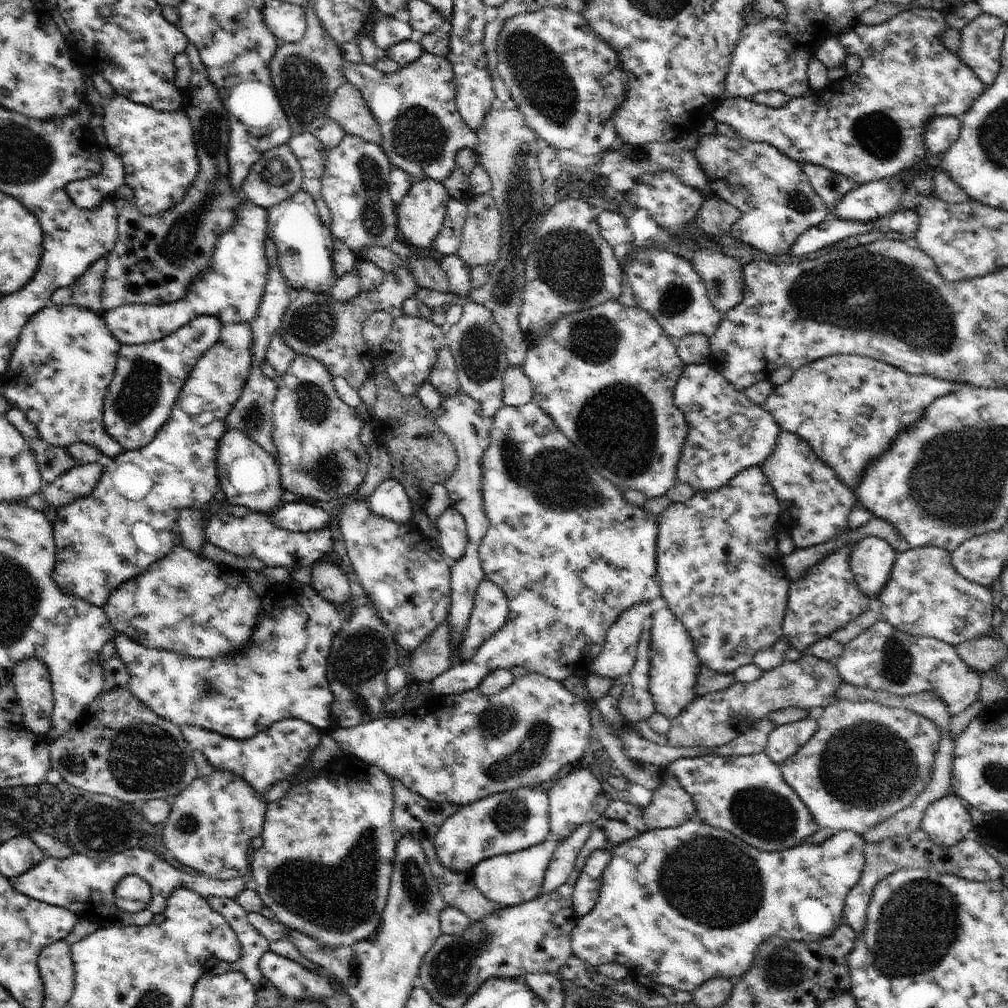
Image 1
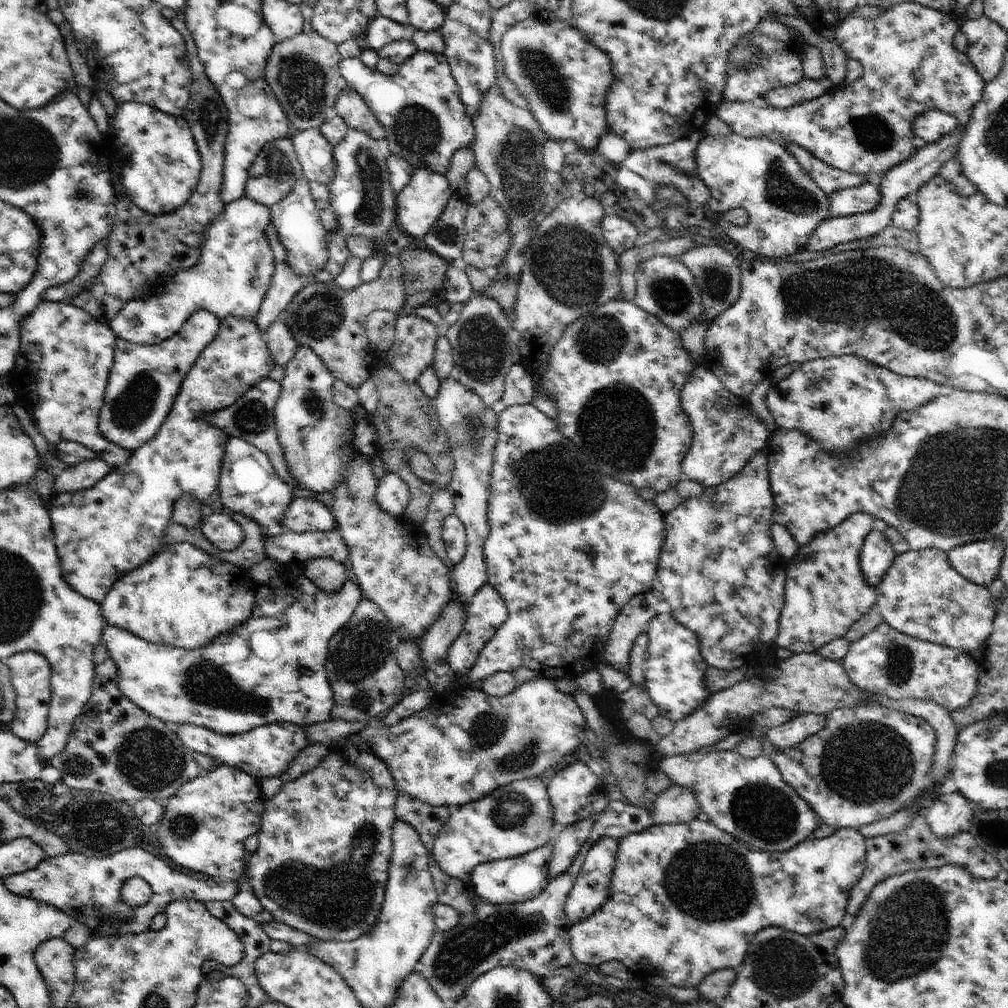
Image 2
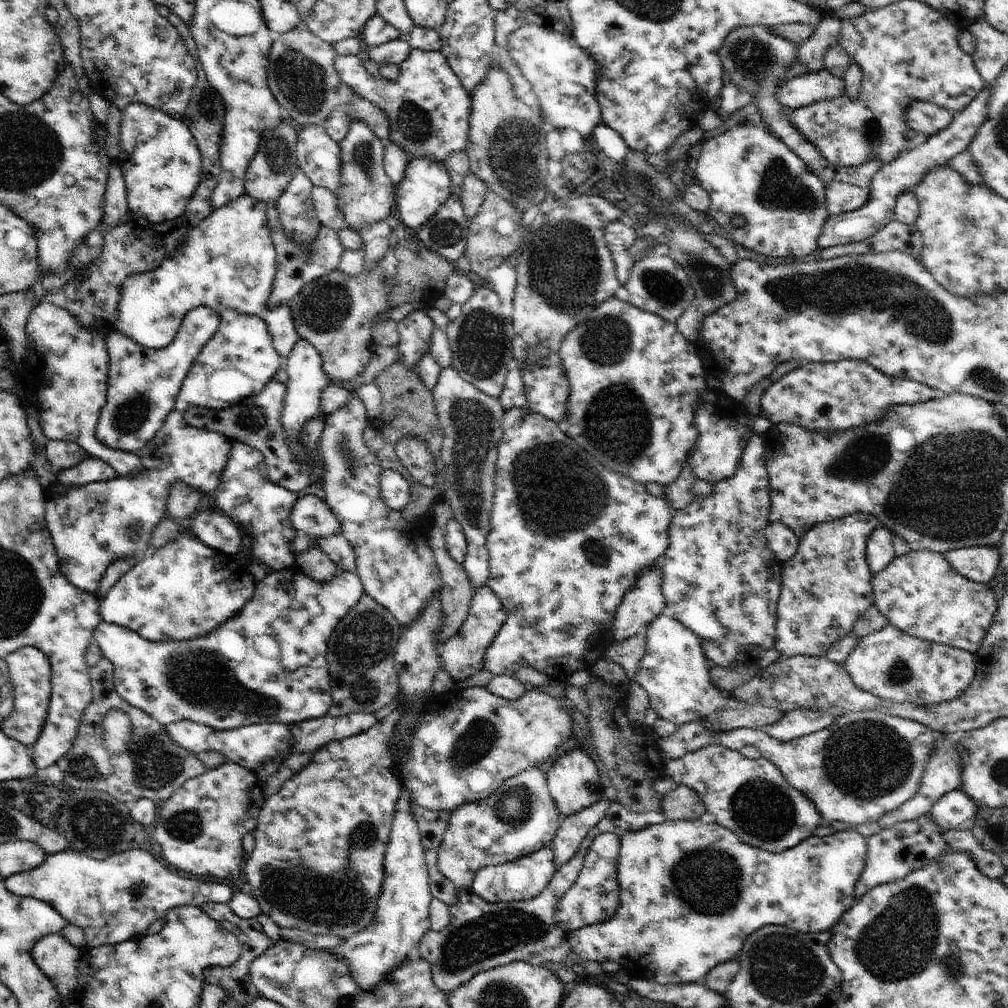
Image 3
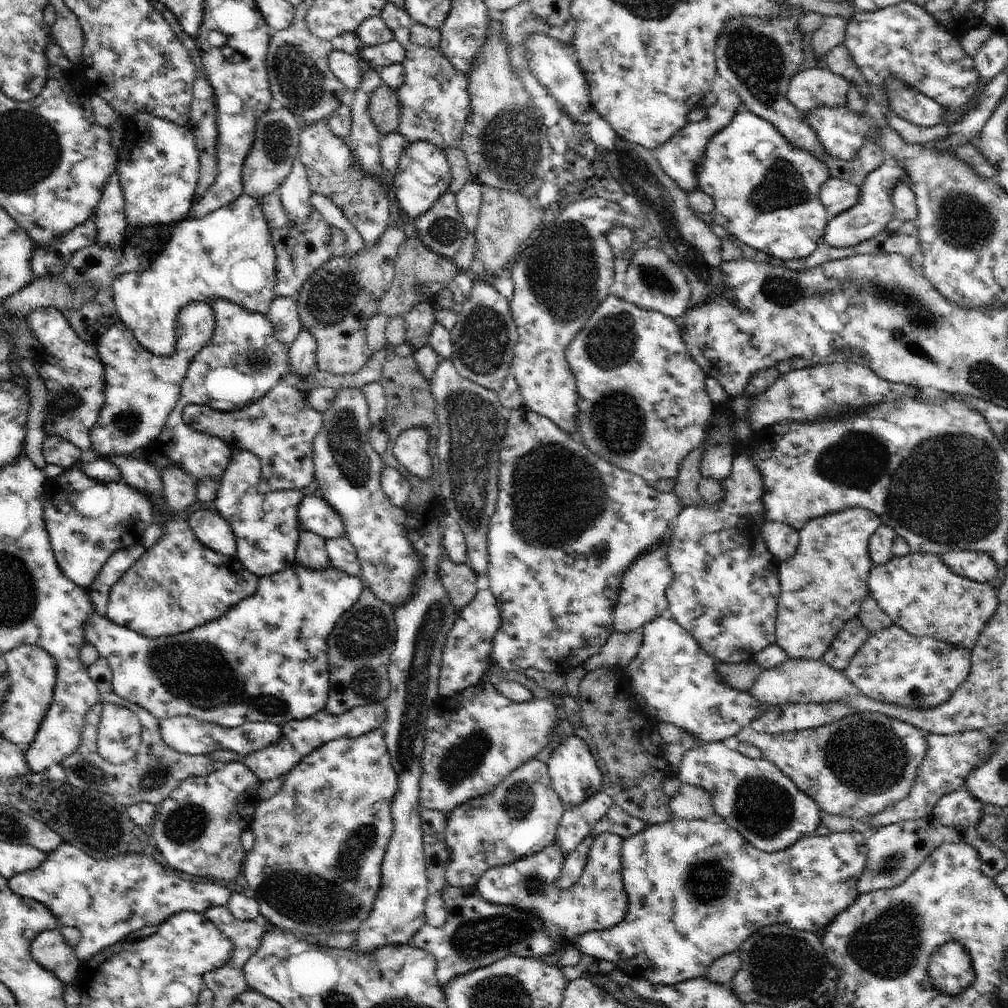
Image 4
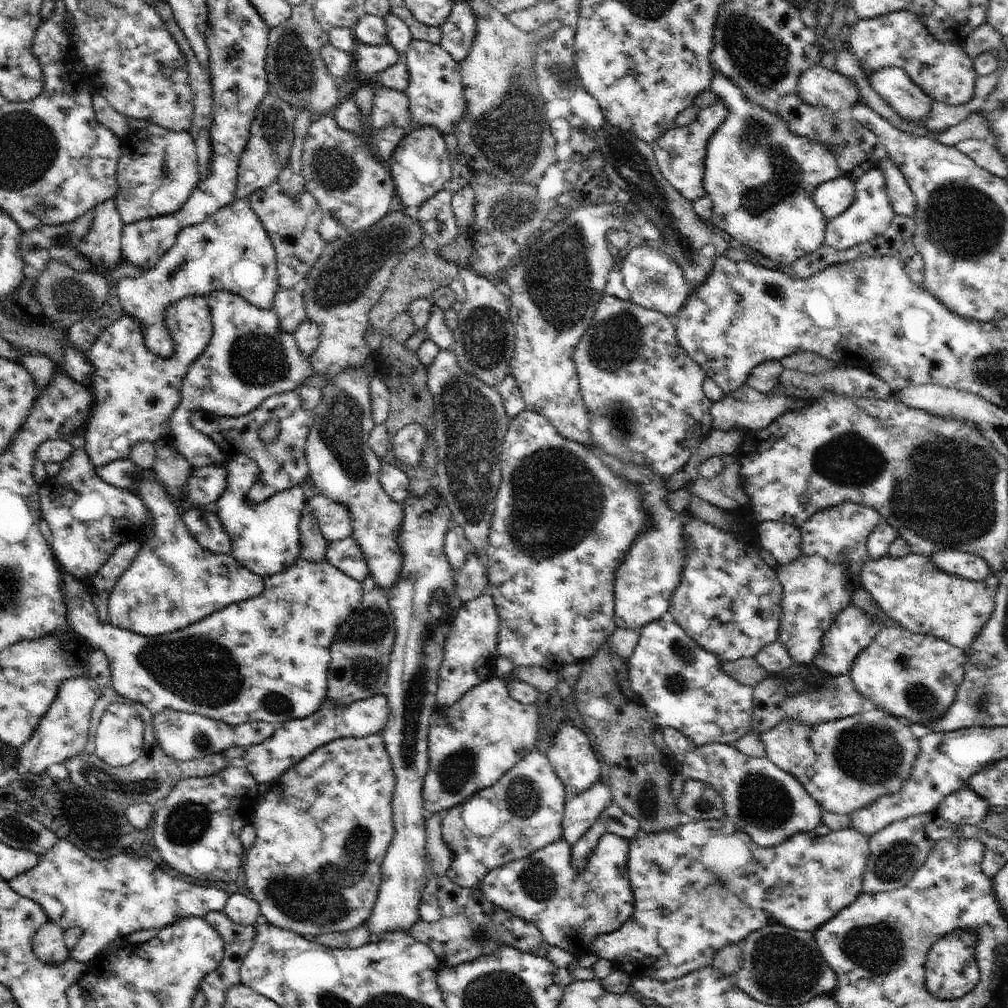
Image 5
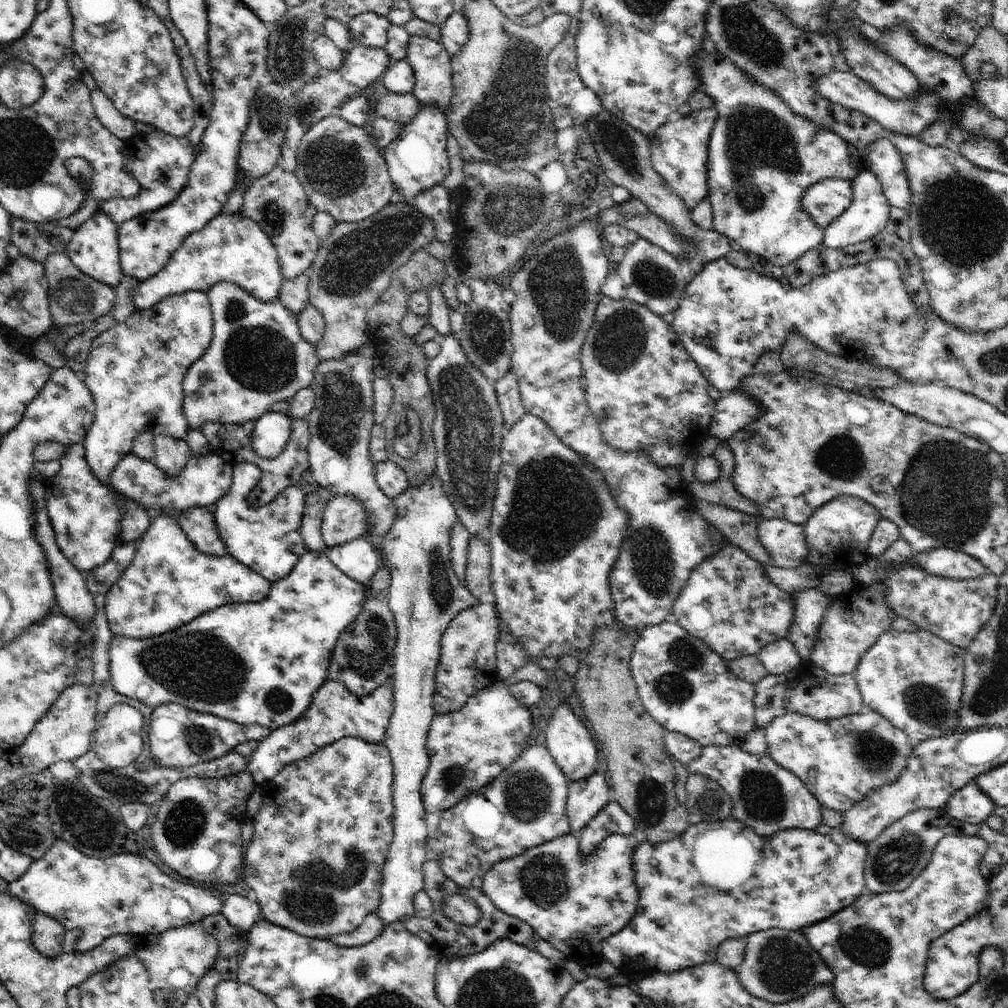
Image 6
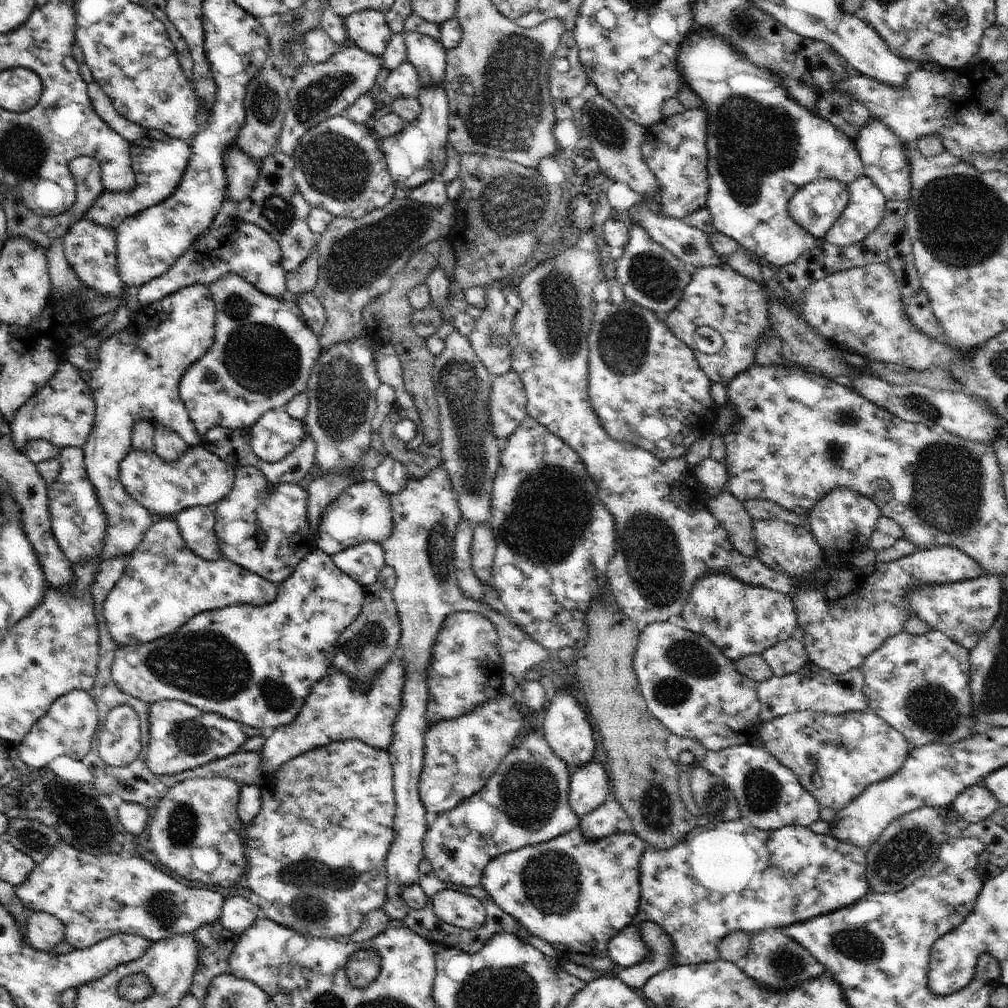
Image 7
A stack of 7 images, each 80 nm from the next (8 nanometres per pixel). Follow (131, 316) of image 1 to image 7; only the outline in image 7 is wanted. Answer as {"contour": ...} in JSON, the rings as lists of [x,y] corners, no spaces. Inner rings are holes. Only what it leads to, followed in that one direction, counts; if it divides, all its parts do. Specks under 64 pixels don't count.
{"contour":[[[240,217],[226,222],[222,228],[206,231],[198,237],[168,272],[139,287],[142,306],[152,304],[185,286],[202,283],[208,286],[226,273],[238,273],[265,295],[282,298],[287,292],[284,267],[281,265],[281,246],[258,223],[247,223]]]}

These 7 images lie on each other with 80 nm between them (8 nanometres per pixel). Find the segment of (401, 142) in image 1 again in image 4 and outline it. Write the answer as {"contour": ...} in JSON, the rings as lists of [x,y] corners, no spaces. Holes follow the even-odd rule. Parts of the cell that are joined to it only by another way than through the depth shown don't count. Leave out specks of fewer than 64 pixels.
{"contour":[[[409,42],[405,48],[406,58],[402,62],[404,84],[394,90],[402,104],[400,124],[396,132],[404,136],[408,145],[418,140],[426,140],[442,152],[448,148],[458,148],[462,130],[471,114],[467,76],[458,72],[438,47],[424,48]],[[336,51],[330,52],[328,56],[328,64],[332,73],[350,92],[358,90],[362,86],[364,80],[364,66],[356,55],[350,55],[346,52]]]}

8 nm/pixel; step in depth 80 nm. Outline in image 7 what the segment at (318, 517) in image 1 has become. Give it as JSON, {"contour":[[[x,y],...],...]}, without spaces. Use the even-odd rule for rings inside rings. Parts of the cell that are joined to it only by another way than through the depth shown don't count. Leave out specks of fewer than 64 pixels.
{"contour":[[[367,475],[363,481],[356,481],[343,490],[342,494],[322,511],[314,540],[315,546],[328,556],[334,556],[366,541],[383,543],[390,538],[394,530],[392,511],[391,496],[379,487],[376,479]]]}

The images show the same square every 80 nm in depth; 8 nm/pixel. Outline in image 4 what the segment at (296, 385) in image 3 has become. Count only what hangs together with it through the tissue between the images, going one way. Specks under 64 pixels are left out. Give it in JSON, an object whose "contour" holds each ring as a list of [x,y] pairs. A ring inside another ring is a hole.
{"contour":[[[301,328],[297,339],[291,344],[289,352],[291,372],[308,376],[317,369],[315,354],[317,351],[317,340],[309,328]]]}

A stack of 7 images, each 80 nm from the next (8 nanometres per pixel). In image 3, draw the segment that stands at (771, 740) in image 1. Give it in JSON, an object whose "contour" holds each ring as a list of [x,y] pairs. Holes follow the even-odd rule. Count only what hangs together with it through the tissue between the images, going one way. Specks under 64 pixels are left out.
{"contour":[[[794,710],[782,714],[778,722],[762,728],[762,731],[776,740],[792,742],[802,736],[809,736],[829,728],[837,718],[838,716],[829,711]]]}

